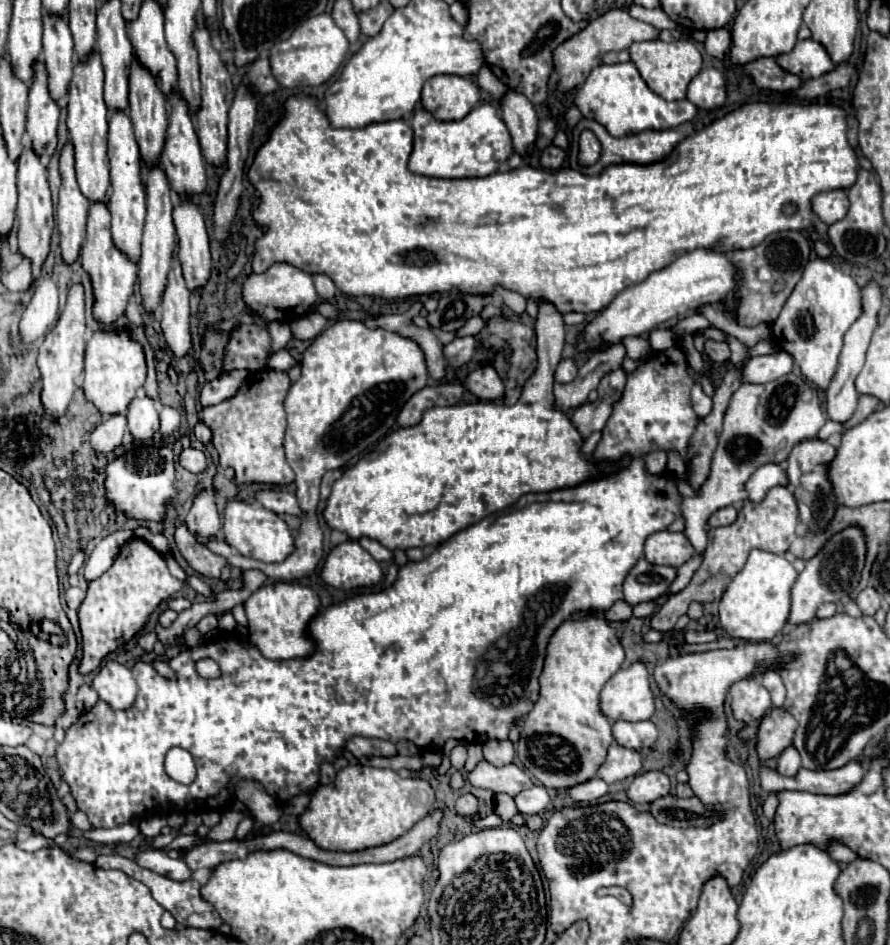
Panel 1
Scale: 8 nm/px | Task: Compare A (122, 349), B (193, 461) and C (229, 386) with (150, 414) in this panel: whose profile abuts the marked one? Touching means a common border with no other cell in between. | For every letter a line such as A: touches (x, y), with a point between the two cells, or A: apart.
A: touches (130, 404)
B: apart
C: apart

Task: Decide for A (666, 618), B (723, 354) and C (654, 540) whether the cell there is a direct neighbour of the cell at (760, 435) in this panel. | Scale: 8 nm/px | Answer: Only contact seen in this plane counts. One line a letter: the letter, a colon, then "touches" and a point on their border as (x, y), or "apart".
A: touches (707, 541)
B: apart
C: touches (689, 541)

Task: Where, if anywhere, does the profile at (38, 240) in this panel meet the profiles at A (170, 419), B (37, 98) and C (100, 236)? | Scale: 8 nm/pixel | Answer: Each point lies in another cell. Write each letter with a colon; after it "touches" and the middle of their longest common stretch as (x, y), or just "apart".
A: apart
B: touches (37, 155)
C: apart

